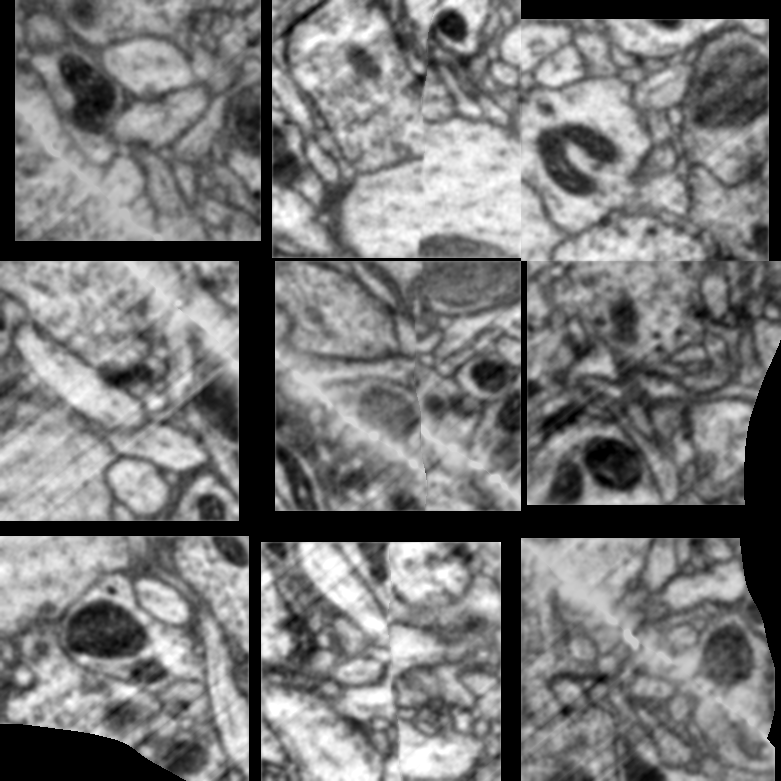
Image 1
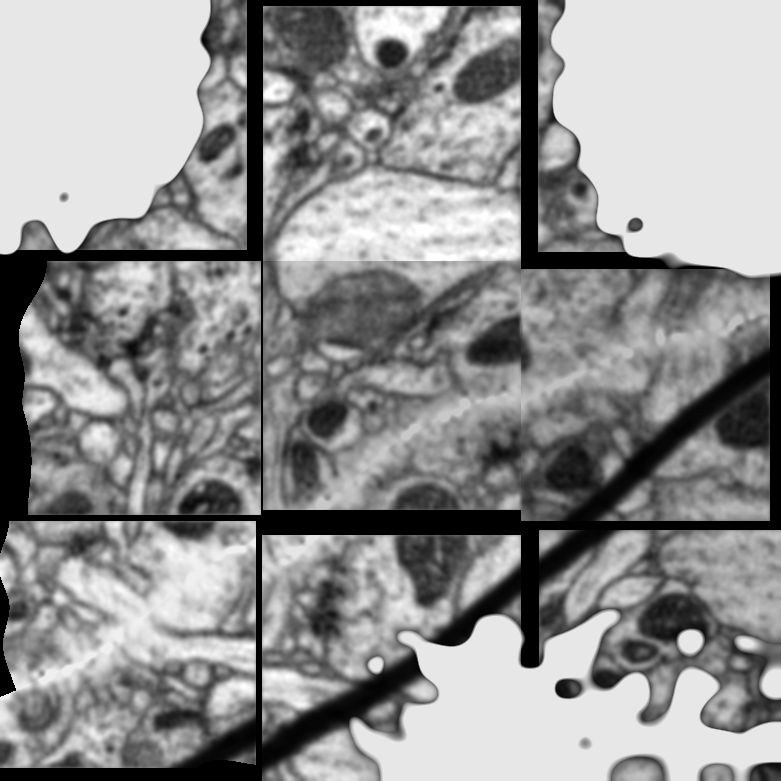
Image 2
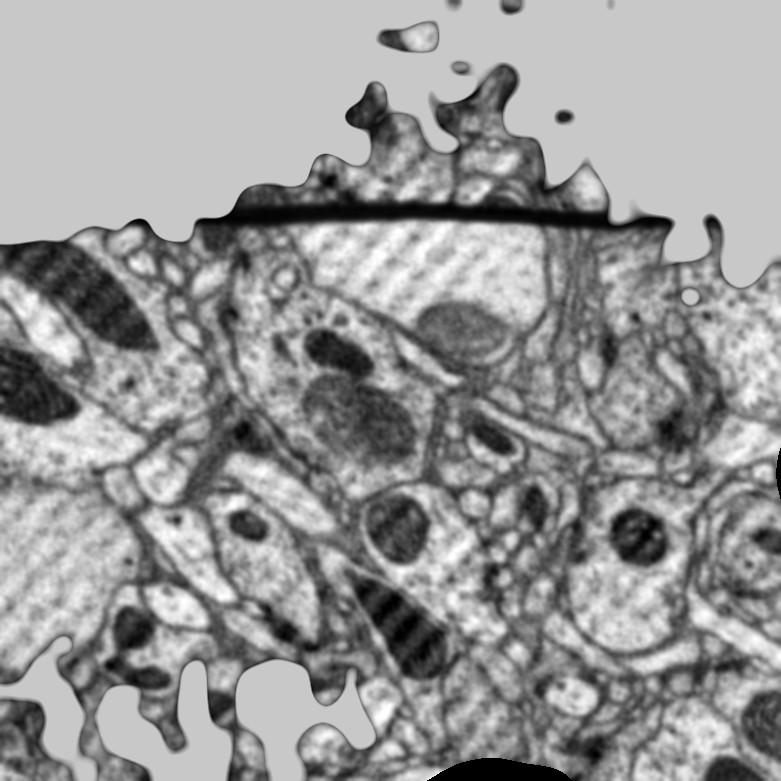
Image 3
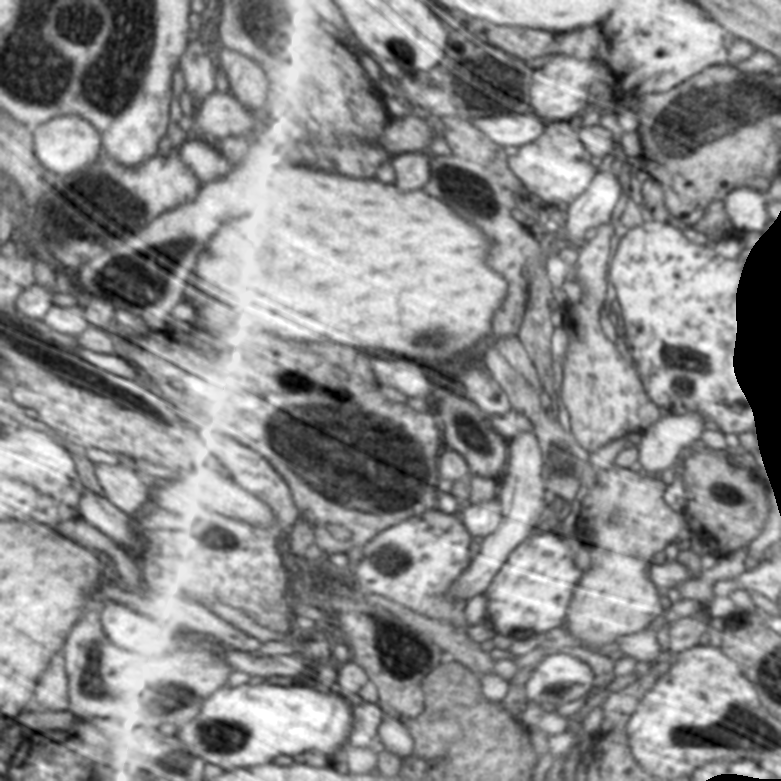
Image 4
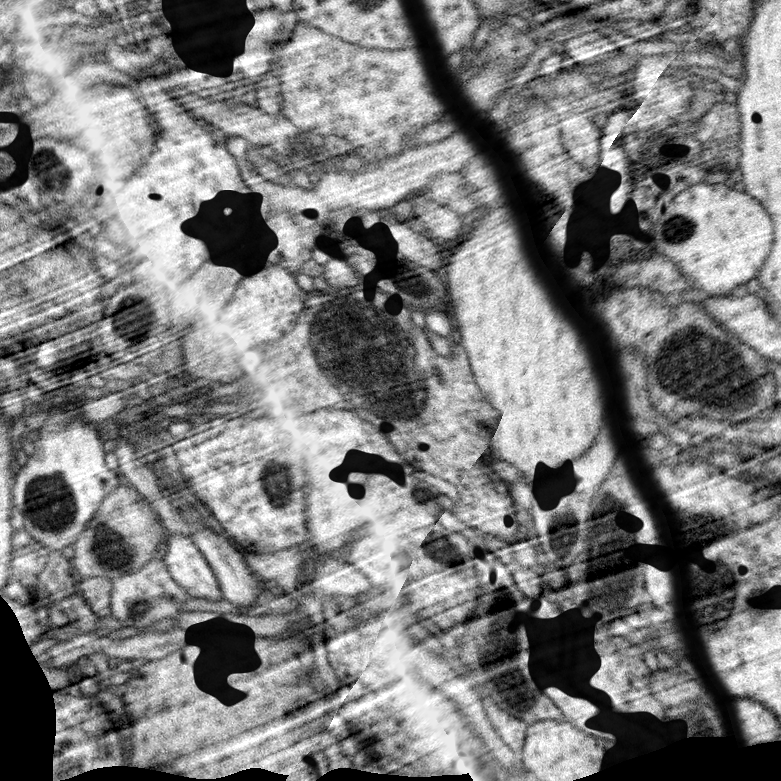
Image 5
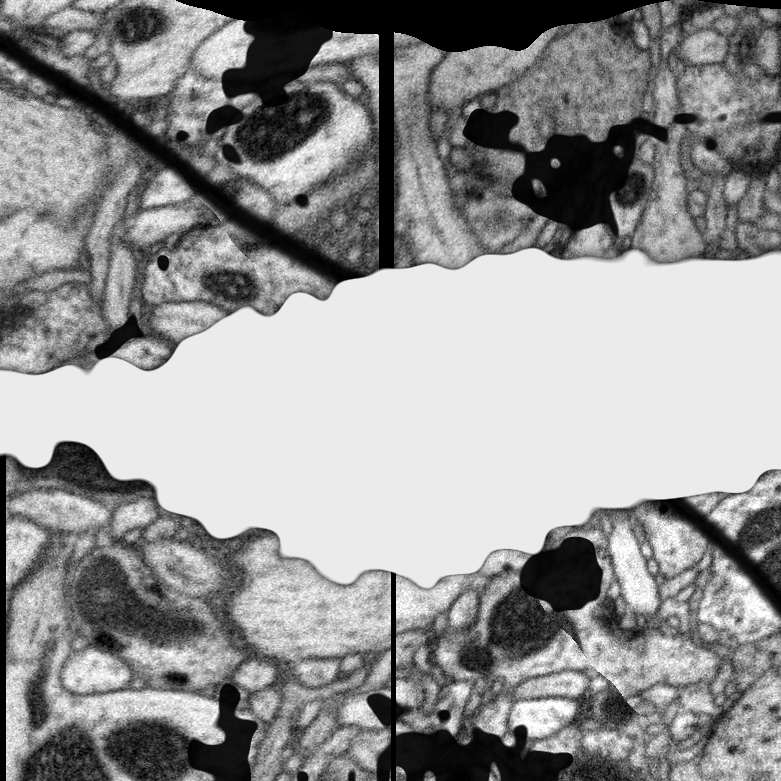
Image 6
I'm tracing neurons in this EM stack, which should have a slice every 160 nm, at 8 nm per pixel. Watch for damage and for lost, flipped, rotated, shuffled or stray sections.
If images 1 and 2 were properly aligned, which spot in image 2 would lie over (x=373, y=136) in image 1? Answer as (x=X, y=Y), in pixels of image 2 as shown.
(x=465, y=151)

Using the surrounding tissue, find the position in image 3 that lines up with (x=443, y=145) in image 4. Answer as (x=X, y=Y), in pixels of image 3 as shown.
(x=492, y=170)

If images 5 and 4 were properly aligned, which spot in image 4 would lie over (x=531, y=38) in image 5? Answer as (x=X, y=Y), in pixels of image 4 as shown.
(x=617, y=187)

